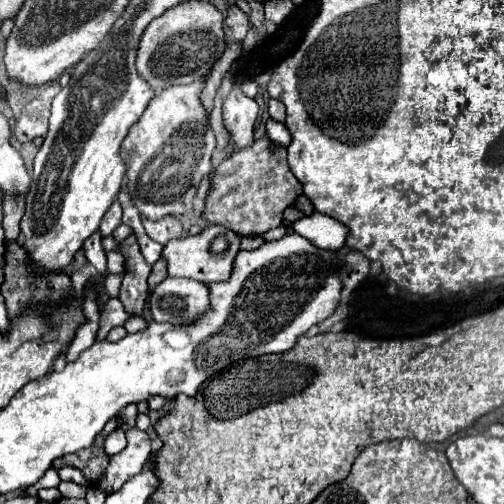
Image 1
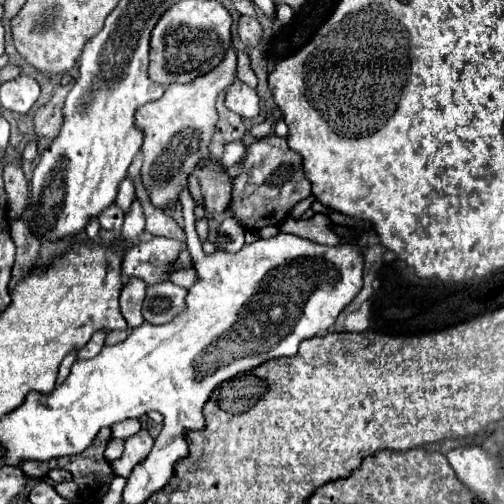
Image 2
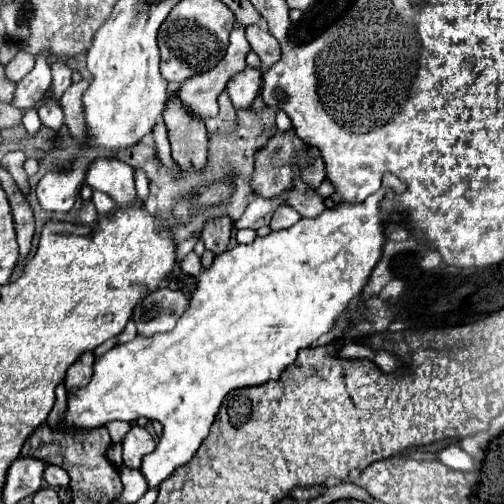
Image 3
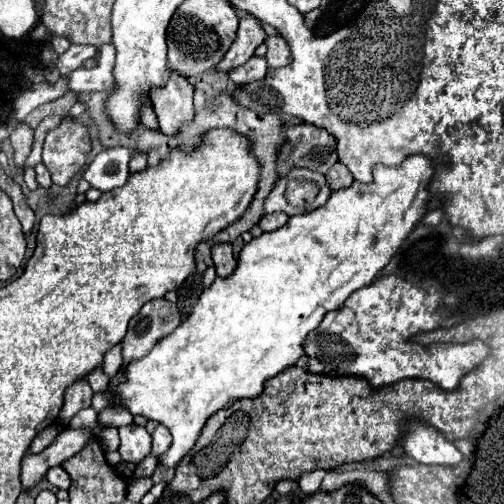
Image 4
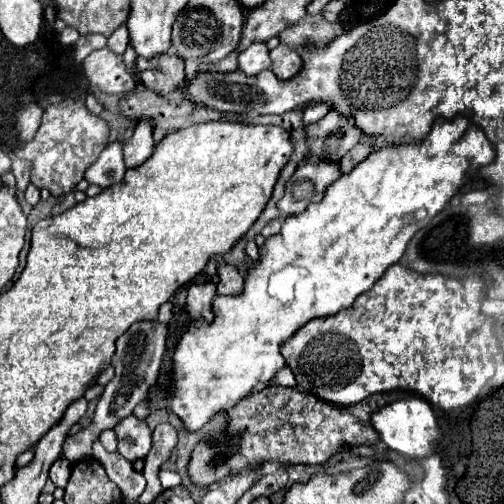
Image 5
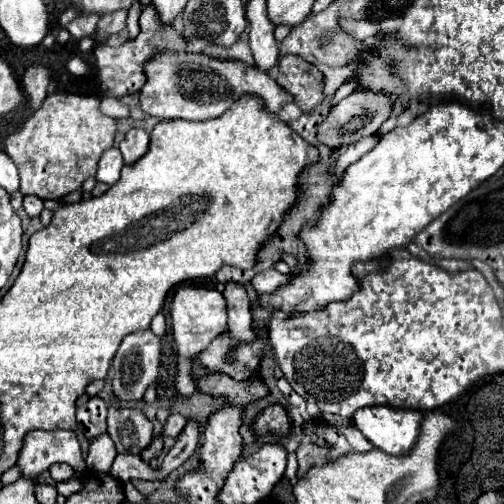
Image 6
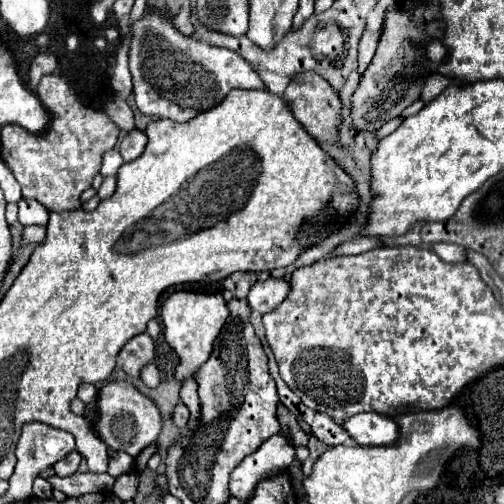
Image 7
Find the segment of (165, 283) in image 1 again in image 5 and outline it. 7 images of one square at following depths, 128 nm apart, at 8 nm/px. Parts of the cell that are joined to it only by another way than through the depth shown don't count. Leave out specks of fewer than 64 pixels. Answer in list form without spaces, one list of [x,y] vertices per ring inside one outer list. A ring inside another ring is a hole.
[[[140,320],[136,324],[132,324],[116,342],[116,354],[114,354],[114,364],[116,364],[116,376],[106,384],[98,404],[96,404],[96,412],[92,416],[92,422],[82,428],[80,432],[76,432],[76,436],[72,436],[72,440],[64,440],[62,444],[62,458],[68,458],[72,464],[80,462],[84,458],[92,456],[92,444],[98,440],[98,436],[108,430],[114,428],[122,418],[130,416],[134,406],[140,404],[142,400],[146,400],[148,388],[150,384],[156,380],[158,372],[160,372],[160,364],[162,364],[162,356],[166,350],[166,336],[168,336],[168,326],[158,322],[158,320]]]

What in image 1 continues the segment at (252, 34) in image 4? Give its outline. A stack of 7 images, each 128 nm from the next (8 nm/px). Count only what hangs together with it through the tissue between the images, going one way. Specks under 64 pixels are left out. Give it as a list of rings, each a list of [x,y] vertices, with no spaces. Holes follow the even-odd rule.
[[[196,80],[196,84],[162,90],[160,96],[150,100],[122,142],[120,156],[126,164],[128,178],[126,192],[142,218],[160,220],[164,216],[190,212],[202,178],[212,172],[210,156],[216,148],[216,140],[200,102],[200,88],[202,82]]]

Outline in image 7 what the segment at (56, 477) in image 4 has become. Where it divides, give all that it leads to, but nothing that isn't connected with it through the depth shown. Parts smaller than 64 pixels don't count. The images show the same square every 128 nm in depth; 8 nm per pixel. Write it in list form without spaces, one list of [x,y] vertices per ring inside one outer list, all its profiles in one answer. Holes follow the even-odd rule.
[[[74,450],[64,460],[60,460],[60,462],[54,464],[56,476],[70,476],[70,474],[74,474],[78,470],[78,464],[80,464],[80,454]]]

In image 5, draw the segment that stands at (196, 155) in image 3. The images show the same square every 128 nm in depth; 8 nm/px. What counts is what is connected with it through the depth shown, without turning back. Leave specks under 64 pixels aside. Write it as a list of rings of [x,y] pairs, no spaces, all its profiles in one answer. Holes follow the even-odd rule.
[[[156,56],[154,60],[136,60],[138,76],[144,86],[160,96],[186,88],[184,60],[178,56]]]

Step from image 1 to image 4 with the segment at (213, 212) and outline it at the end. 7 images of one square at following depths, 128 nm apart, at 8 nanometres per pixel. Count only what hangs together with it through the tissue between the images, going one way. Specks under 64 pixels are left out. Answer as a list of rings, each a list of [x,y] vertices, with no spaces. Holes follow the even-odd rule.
[[[298,124],[284,126],[284,132],[286,142],[280,146],[276,162],[278,178],[284,178],[292,168],[308,168],[328,174],[328,170],[338,162],[336,142],[326,130]]]

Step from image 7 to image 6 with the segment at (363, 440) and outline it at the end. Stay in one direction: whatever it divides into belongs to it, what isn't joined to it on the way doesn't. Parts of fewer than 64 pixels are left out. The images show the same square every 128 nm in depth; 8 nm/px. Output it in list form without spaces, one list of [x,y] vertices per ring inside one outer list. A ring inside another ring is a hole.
[[[372,406],[356,412],[356,428],[380,450],[406,456],[418,436],[424,412],[412,412],[406,408],[384,408]]]

